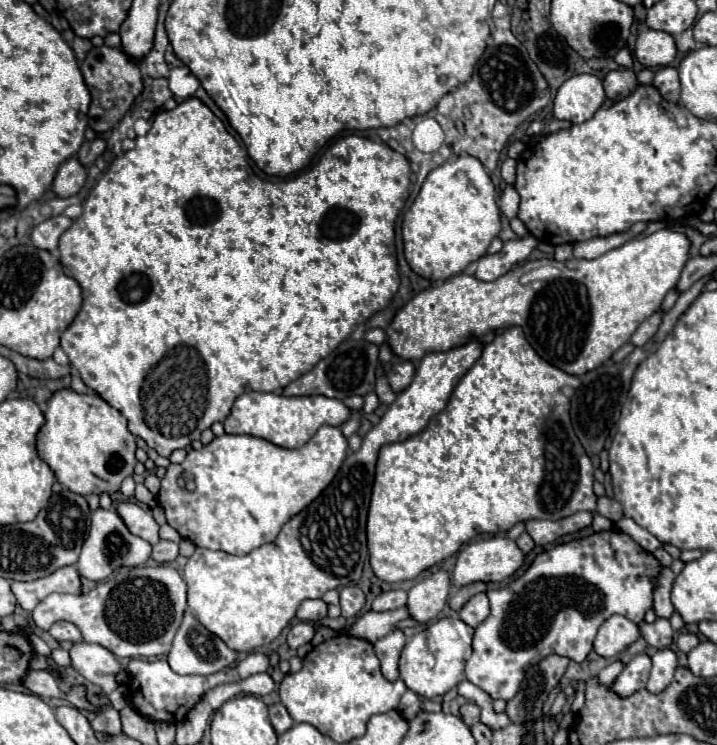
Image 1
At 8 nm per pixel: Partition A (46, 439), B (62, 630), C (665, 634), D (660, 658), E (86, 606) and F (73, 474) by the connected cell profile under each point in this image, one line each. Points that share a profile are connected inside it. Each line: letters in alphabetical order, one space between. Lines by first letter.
A F
B
C
D
E

